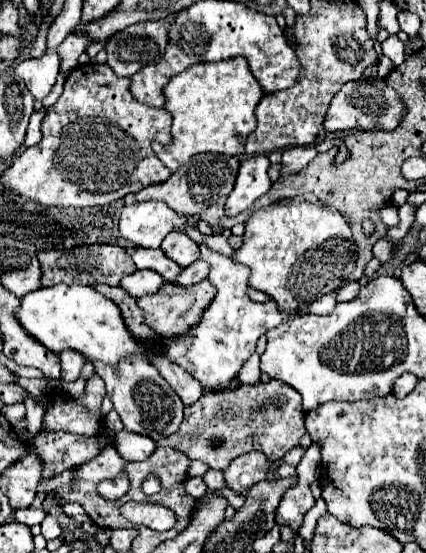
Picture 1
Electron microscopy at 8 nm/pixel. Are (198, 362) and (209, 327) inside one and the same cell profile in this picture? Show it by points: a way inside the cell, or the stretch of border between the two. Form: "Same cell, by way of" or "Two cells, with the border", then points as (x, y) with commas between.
Same cell, by way of (208, 346)

